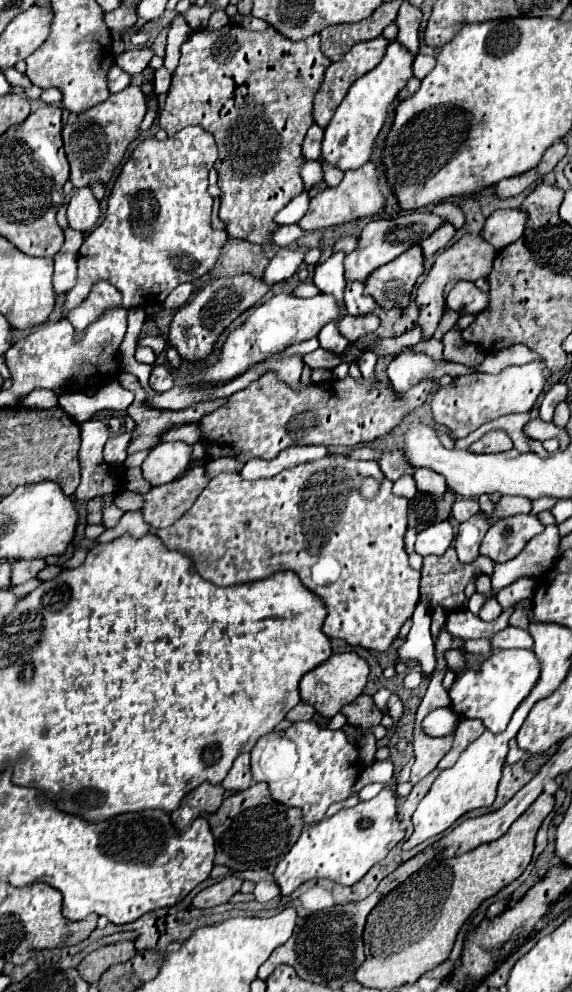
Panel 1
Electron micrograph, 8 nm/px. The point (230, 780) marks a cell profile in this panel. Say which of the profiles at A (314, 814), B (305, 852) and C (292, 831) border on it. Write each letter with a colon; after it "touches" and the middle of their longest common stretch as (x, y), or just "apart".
A: touches (250, 768)
B: apart
C: touches (247, 787)

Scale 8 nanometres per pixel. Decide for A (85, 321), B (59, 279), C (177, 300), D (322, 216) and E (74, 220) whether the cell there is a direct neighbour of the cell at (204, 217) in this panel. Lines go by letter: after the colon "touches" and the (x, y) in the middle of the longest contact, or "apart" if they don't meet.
A: touches (91, 290)
B: touches (77, 273)
C: touches (174, 289)
D: apart
E: touches (93, 228)

